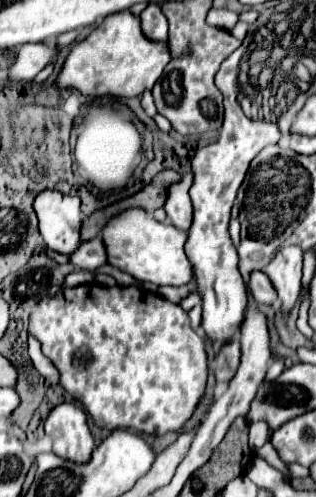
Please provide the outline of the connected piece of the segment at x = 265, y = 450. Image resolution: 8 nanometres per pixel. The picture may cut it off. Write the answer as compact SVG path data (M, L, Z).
M267 442L267 444L262 446L258 450L257 455L265 459L271 466L281 471L283 475L287 475L287 479L291 479L291 475L289 475L289 471L287 471L287 465L281 461L278 453L275 451L270 442Z

